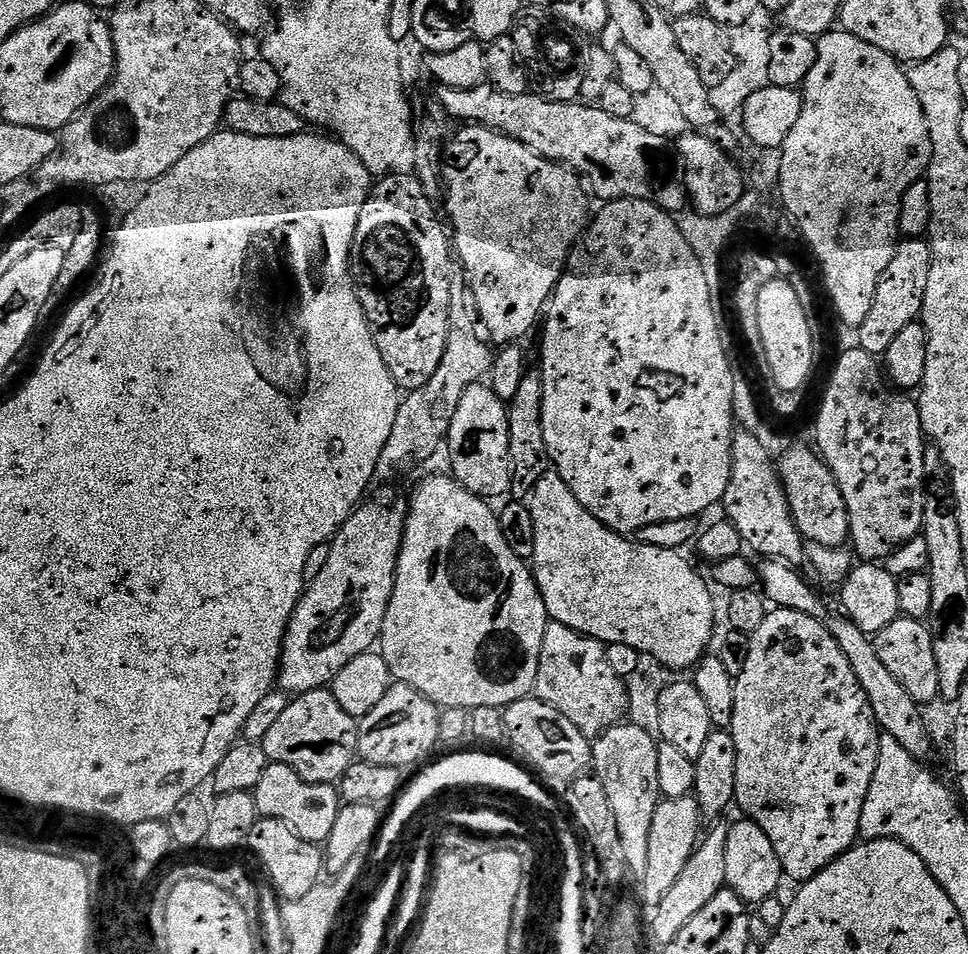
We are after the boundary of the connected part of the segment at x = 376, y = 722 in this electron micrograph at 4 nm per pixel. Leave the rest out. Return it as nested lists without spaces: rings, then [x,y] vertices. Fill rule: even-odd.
[[[393,682],[382,697],[382,702],[378,702],[378,706],[370,710],[370,714],[359,717],[356,743],[359,759],[375,768],[394,766],[401,770],[408,770],[411,764],[419,765],[427,761],[427,756],[440,744],[440,714],[441,709],[430,698],[426,698],[408,684]]]

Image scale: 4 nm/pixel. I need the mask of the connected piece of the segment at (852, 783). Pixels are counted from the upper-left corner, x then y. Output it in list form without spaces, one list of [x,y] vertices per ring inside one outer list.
[[[773,607],[767,618],[758,626],[758,630],[750,633],[750,655],[742,674],[735,677],[734,714],[730,729],[734,738],[734,750],[738,750],[738,766],[736,767],[735,807],[741,808],[743,815],[755,824],[770,838],[770,846],[774,846],[774,854],[778,854],[780,869],[790,881],[803,882],[814,878],[823,868],[830,866],[843,852],[848,852],[857,843],[860,834],[862,806],[866,802],[866,794],[870,790],[870,782],[876,778],[876,770],[881,763],[880,740],[882,733],[874,718],[874,710],[846,658],[846,654],[838,646],[838,642],[830,634],[830,630],[818,618],[810,618],[810,614],[798,614],[798,610]]]

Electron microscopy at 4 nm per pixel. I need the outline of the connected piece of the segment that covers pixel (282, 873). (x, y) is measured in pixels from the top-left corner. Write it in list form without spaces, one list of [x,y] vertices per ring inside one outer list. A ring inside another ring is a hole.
[[[269,816],[257,819],[254,830],[250,830],[247,847],[252,848],[254,855],[260,859],[266,875],[272,879],[276,892],[284,896],[285,901],[296,901],[305,898],[310,890],[321,883],[325,875],[325,853],[321,845],[306,842],[286,822],[275,820]]]

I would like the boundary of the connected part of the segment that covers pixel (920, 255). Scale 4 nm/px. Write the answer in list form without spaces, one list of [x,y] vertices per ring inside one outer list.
[[[904,238],[897,243],[894,258],[890,258],[890,266],[886,266],[878,290],[874,290],[874,306],[870,306],[870,314],[866,314],[866,322],[858,330],[858,346],[866,354],[883,357],[898,334],[921,319],[931,269],[932,246],[927,239]]]

